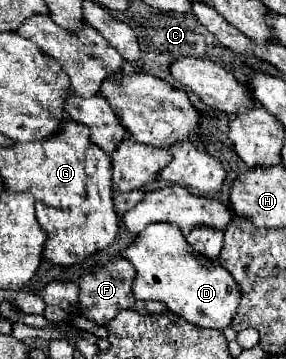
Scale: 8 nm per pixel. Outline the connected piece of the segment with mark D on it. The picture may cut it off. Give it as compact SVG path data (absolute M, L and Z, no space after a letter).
M167 223L149 225L123 251L123 257L129 259L137 271L133 281L133 293L137 299L161 301L169 311L199 327L225 329L231 325L241 301L241 289L237 281L231 279L231 273L219 263L213 267L213 261L201 253L195 253L195 249L187 245L179 227Z

